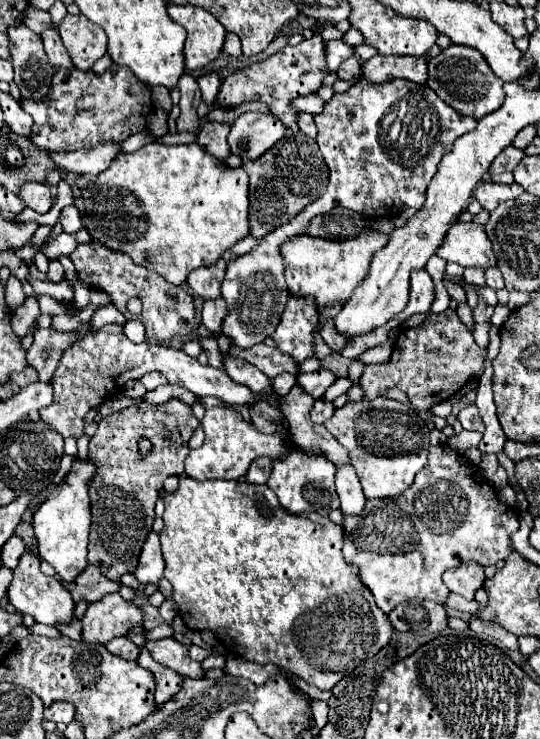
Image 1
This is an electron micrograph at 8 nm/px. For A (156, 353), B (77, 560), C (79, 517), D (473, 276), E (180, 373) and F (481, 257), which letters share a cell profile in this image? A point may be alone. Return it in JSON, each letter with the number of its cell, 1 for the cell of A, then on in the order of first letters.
{"A":1,"B":2,"C":2,"D":3,"E":1,"F":4}

